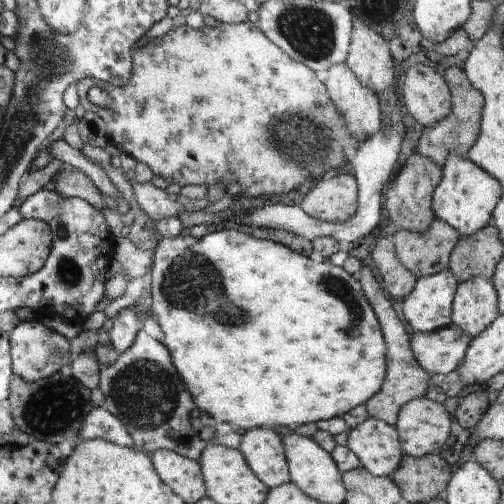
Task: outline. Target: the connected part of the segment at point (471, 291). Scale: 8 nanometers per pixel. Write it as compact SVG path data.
M476 277L458 284L451 322L474 338L498 318L498 299L492 279Z

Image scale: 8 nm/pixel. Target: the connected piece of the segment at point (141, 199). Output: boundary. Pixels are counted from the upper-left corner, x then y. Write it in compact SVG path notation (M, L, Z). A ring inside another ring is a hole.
M129 180L129 183L132 184L136 202L155 223L162 218L178 217L182 212L196 210L196 208L184 208L179 195L170 194L166 189L158 188L151 181L136 182Z

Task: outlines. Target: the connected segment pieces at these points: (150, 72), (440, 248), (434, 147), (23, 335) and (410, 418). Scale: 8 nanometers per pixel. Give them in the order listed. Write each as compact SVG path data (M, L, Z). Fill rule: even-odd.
M246 20L240 24L221 23L214 27L204 25L200 30L177 23L167 34L154 37L148 44L139 48L139 52L135 54L135 76L131 77L131 80L132 82L128 82L126 86L116 86L95 78L83 78L77 82L79 104L84 110L94 112L104 120L106 136L111 144L124 154L135 158L137 162L144 162L154 175L162 176L169 185L172 183L183 187L188 184L190 186L200 184L200 186L210 187L212 184L224 182L224 189L226 189L232 180L236 180L240 184L242 192L237 197L242 194L250 197L264 195L267 198L280 196L280 194L288 194L288 192L296 190L308 179L315 179L318 182L322 178L336 173L336 168L341 168L340 172L347 170L349 164L346 159L346 150L358 147L356 140L344 126L342 115L330 100L325 84L316 77L316 73L311 68L290 58L284 50L280 50L271 40L268 40L256 22ZM94 86L104 90L112 98L110 106L96 106L90 102L88 90Z
M435 218L429 229L422 234L398 228L393 237L396 256L402 266L416 277L427 277L449 268L450 254L462 236L447 222Z
M452 66L446 68L442 75L451 92L452 110L442 121L423 130L417 146L418 153L436 162L442 162L448 154L458 154L460 158L467 158L469 149L476 142L480 132L484 106L484 97L470 84L463 69Z
M40 320L34 321L34 324L30 322L22 322L18 324L16 328L11 332L11 347L12 347L12 366L16 376L24 379L24 382L34 383L54 376L55 373L60 371L60 368L65 364L70 363L70 342L66 340L66 337L60 336L59 333L48 330L46 325L40 324Z
M425 396L400 408L396 418L401 449L414 458L439 454L450 436L450 417L443 403Z

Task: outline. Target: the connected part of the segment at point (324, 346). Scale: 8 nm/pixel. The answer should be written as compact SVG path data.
M220 228L219 231L212 229L199 239L187 233L181 233L179 236L164 236L156 230L156 234L158 234L158 244L153 250L151 266L151 312L163 332L160 337L161 343L169 349L170 360L186 385L188 394L192 396L192 402L204 414L212 416L216 422L231 424L236 430L302 426L308 422L318 423L320 420L340 417L352 408L366 404L368 398L382 388L387 368L386 342L384 342L381 324L358 278L348 274L344 267L331 264L328 260L314 262L310 257L306 258L280 243L257 239L233 229Z

